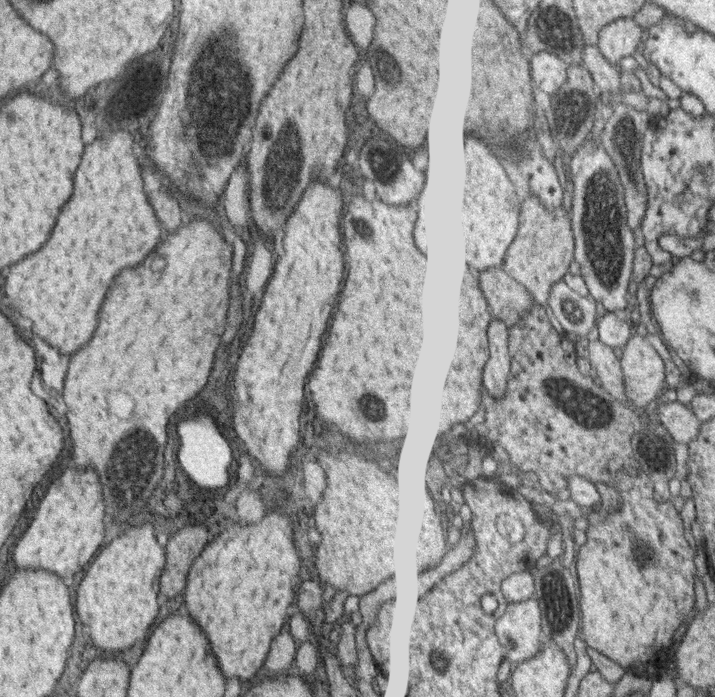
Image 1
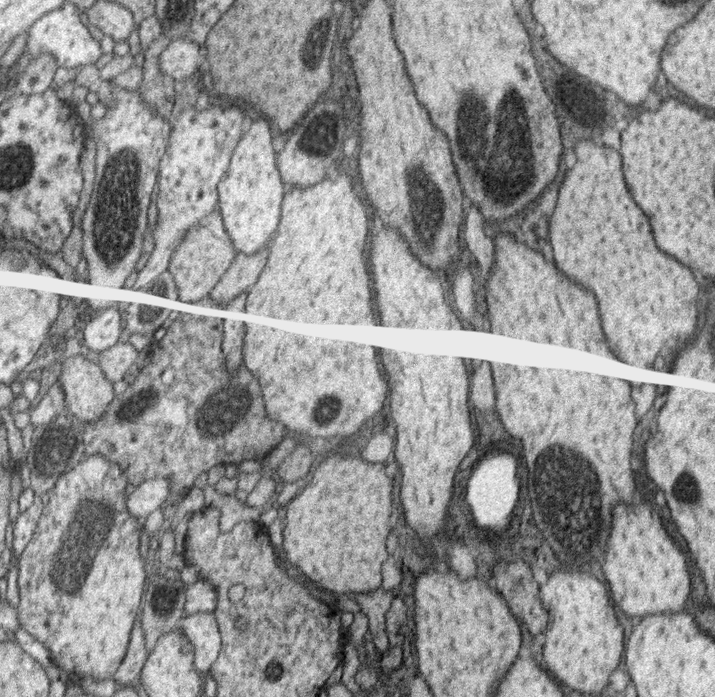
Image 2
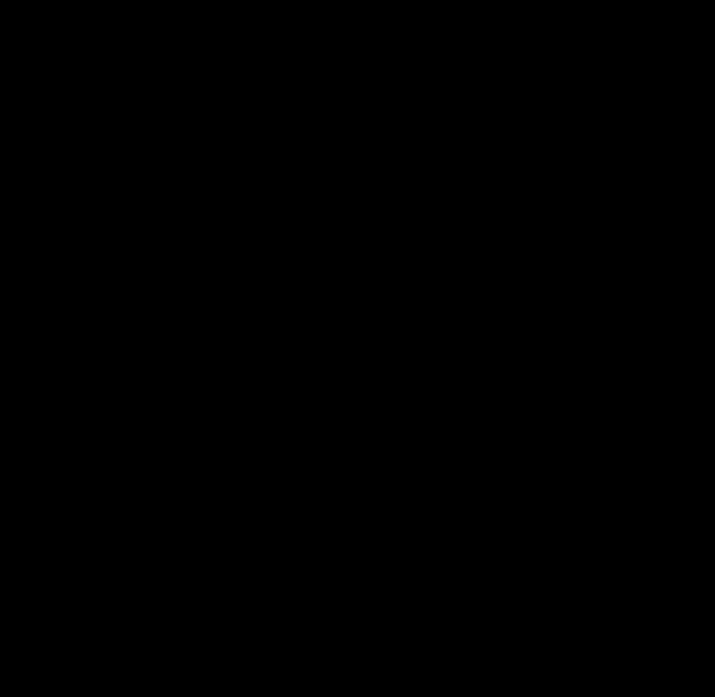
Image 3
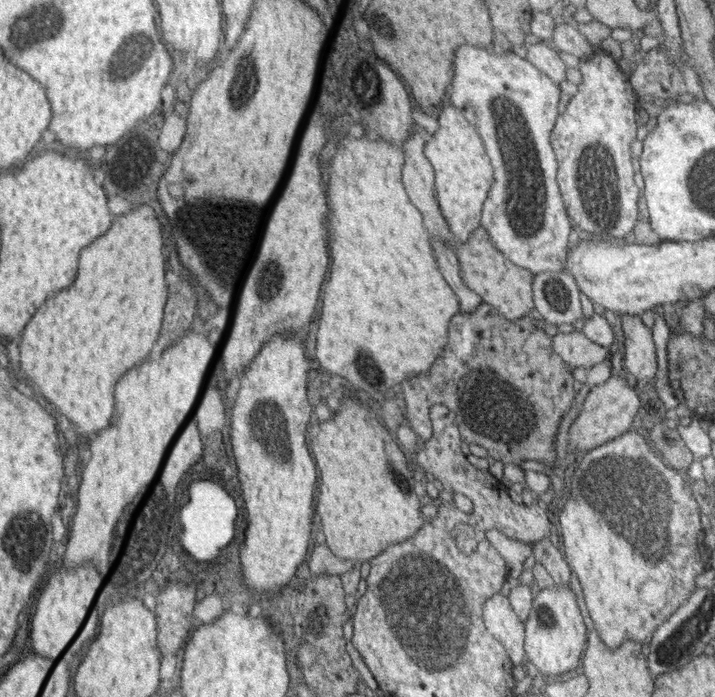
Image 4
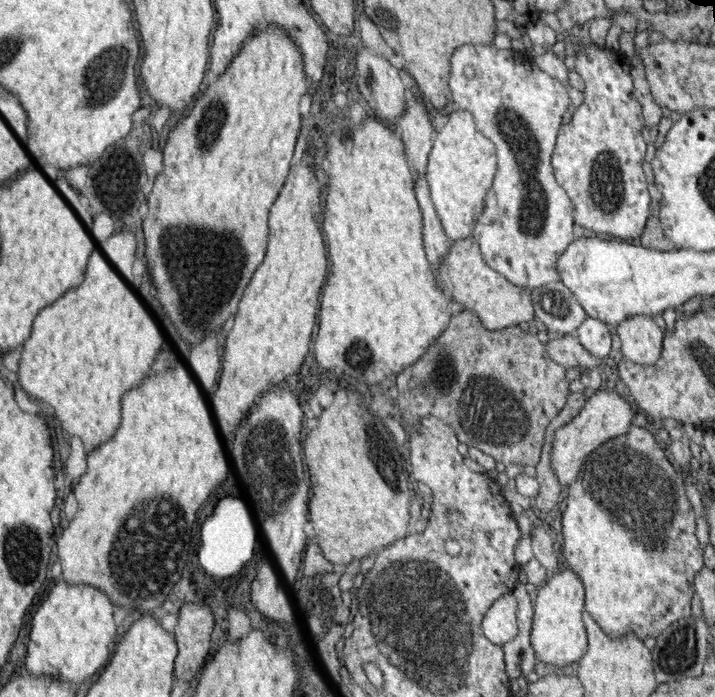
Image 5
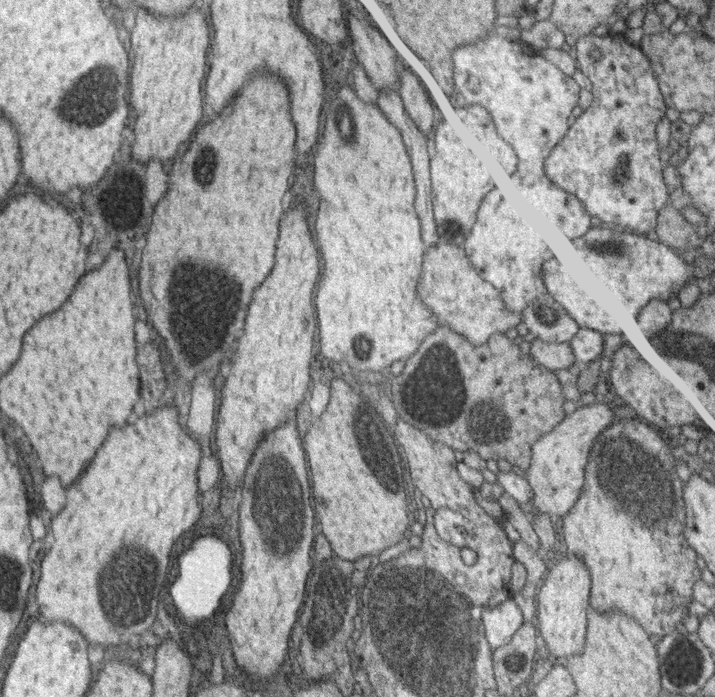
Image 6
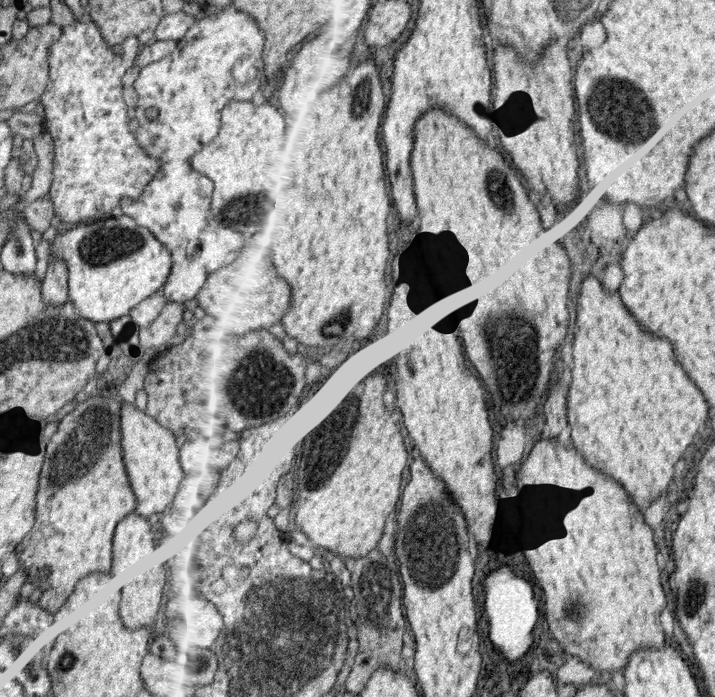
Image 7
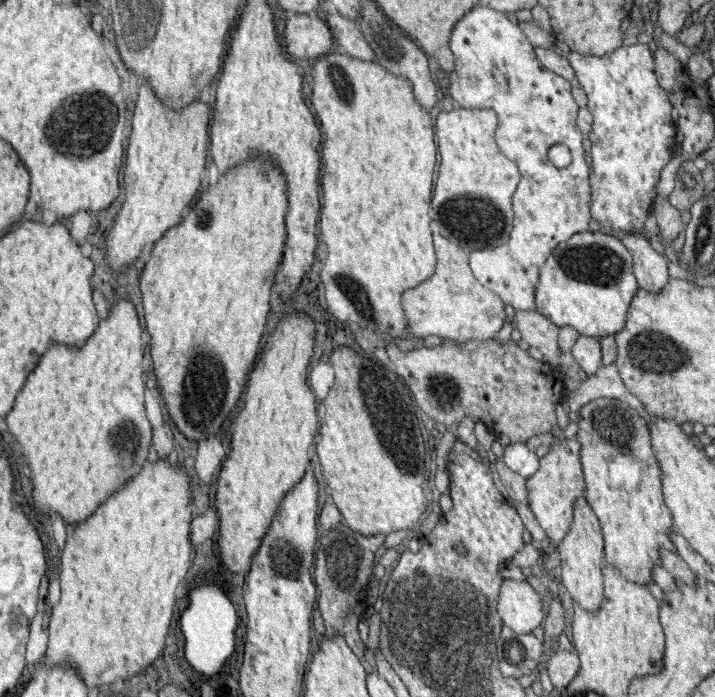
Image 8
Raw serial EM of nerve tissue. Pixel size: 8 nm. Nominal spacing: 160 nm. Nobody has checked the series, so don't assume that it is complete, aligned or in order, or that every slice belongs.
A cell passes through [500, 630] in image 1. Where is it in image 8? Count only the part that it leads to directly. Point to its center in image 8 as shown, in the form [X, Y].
[521, 609]

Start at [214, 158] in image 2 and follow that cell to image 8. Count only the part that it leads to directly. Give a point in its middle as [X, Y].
[496, 68]

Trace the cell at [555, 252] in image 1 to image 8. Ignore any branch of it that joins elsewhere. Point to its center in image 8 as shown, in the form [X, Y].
[452, 303]

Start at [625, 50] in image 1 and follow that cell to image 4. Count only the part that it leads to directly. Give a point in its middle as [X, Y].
[614, 6]

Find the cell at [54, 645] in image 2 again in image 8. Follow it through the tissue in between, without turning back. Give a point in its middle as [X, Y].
[622, 484]

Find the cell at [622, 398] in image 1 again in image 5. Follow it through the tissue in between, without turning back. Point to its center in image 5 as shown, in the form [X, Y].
[568, 351]

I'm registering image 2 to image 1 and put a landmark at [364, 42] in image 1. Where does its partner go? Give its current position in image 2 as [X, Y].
[335, 30]

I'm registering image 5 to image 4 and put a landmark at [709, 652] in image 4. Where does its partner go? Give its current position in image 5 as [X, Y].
[706, 655]

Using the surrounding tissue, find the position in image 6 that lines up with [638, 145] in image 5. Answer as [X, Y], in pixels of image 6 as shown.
[646, 139]

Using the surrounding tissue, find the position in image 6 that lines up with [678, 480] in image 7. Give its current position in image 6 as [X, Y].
[28, 479]

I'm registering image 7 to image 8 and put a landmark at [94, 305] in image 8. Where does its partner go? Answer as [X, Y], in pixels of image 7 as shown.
[621, 314]

